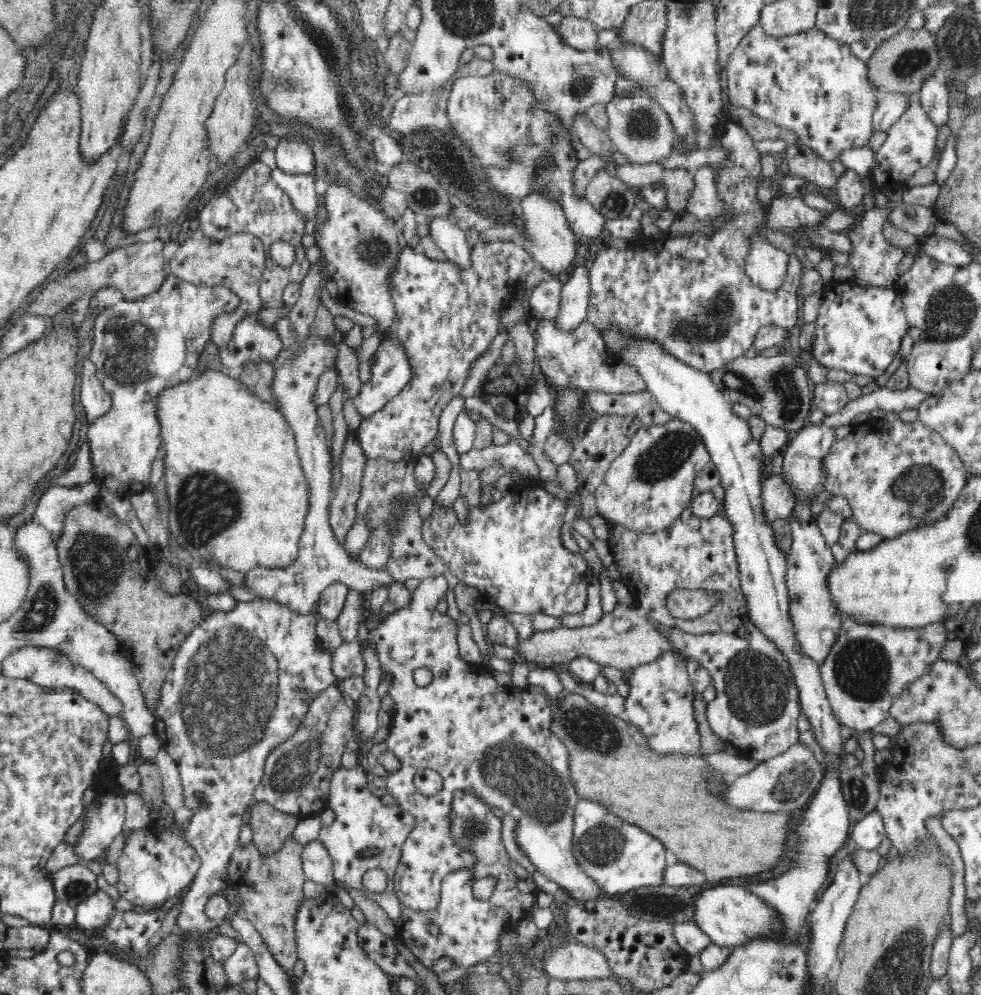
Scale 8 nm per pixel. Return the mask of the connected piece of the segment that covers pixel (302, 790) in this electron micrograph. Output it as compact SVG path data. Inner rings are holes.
M336 684L306 702L307 710L298 728L270 754L264 762L263 777L253 798L294 816L296 820L320 815L329 808L328 786L331 774L341 766L346 744L354 736L354 710L346 704Z

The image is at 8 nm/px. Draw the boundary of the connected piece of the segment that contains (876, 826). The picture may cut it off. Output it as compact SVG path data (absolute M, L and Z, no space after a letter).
M874 810L856 821L852 826L850 839L854 840L860 849L875 850L886 835L882 815L878 810Z

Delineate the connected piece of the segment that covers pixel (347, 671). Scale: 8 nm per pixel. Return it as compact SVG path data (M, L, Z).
M358 638L353 642L343 642L332 653L332 671L336 680L343 680L351 676L363 676L365 661L362 657L362 646L371 643Z

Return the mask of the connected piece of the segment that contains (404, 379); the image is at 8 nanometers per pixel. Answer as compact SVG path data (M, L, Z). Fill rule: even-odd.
M384 334L382 340L376 350L376 360L371 364L372 378L366 383L362 384L360 393L353 399L353 403L358 410L358 414L365 420L367 417L372 417L378 410L384 409L410 382L412 369L410 369L410 361L408 355L404 351L401 344L397 344L397 340L389 338L389 334Z

